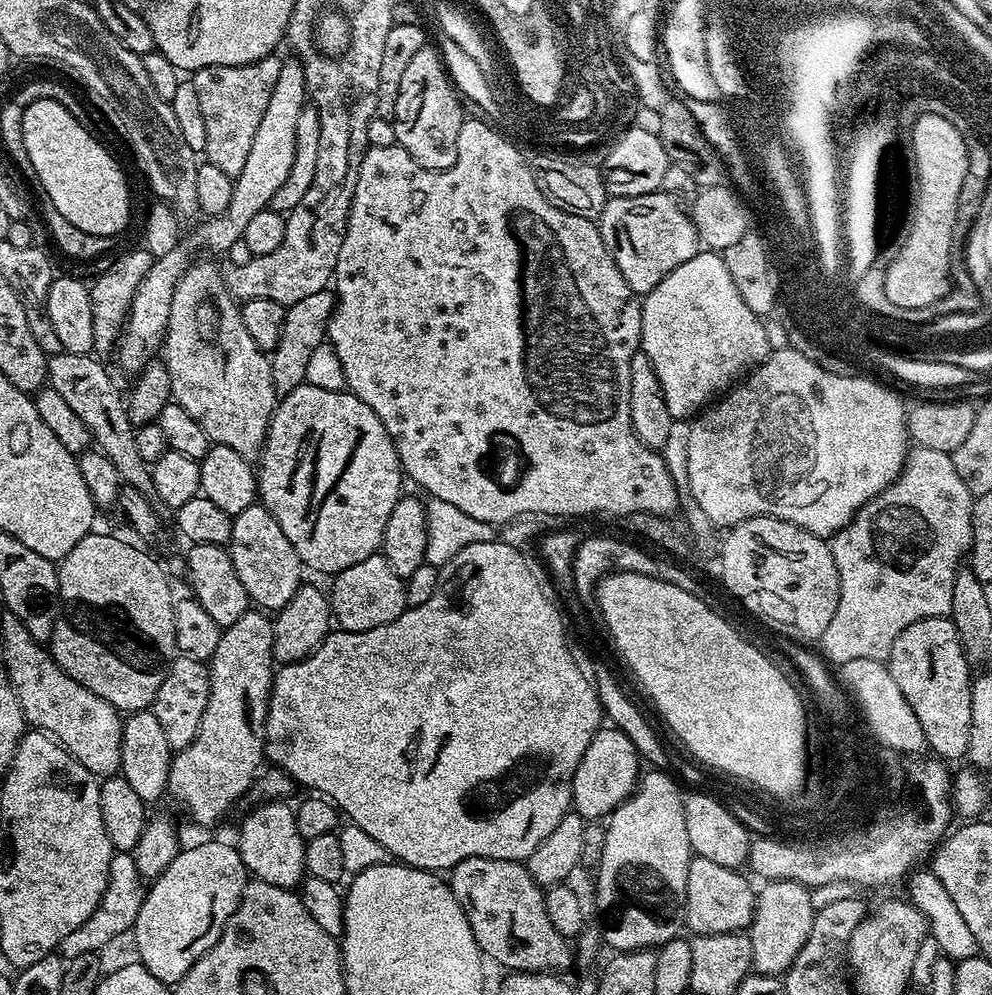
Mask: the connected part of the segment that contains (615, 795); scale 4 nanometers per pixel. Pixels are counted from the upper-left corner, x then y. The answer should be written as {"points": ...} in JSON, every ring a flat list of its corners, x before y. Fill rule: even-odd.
{"points":[[615,726,600,727,594,738,590,738,590,746,586,746,586,754,582,754,578,770,574,770,572,808,588,822,607,817,636,791,642,775,640,764,642,757,623,730]]}

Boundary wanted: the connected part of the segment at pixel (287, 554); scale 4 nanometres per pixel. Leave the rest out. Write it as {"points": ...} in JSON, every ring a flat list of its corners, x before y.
{"points":[[257,502,246,506,242,514,232,517,232,533,226,545,230,558,234,562,234,571,246,586,249,601,260,610,278,610,294,598,299,590,302,577,306,572,298,558,298,550,290,546,290,538,286,538,282,526,270,514,270,510]]}

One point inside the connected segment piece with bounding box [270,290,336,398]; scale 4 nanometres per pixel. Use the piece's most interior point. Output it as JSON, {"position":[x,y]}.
{"position":[305,326]}

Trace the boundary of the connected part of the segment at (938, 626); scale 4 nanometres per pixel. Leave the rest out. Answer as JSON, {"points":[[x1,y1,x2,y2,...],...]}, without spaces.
{"points":[[946,616,922,618,914,622,914,626,906,626,906,630,894,638,894,646,886,663,898,690,902,690,902,698,910,702,914,718,918,718,918,726,922,726,925,745,933,748,931,751,945,762,963,761,970,746,970,698,974,676,968,673,968,656,964,653,964,643,958,638,958,630,952,619]]}

